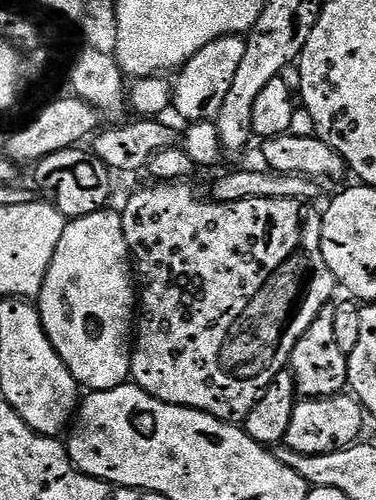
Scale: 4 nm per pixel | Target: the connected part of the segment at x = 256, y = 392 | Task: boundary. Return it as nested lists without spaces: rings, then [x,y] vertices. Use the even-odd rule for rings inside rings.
[[[163,182],[149,185],[153,186],[135,191],[126,200],[125,210],[120,211],[123,236],[127,236],[135,274],[140,282],[139,317],[135,322],[135,341],[131,346],[132,381],[167,404],[202,410],[224,422],[244,423],[247,412],[255,408],[261,391],[269,387],[280,370],[289,366],[289,357],[293,355],[295,344],[303,336],[303,332],[311,328],[321,309],[334,301],[335,279],[331,268],[327,268],[327,260],[323,260],[321,251],[321,214],[312,214],[309,211],[310,203],[299,198],[252,198],[238,202],[215,202],[204,197],[197,198],[189,184]]]

